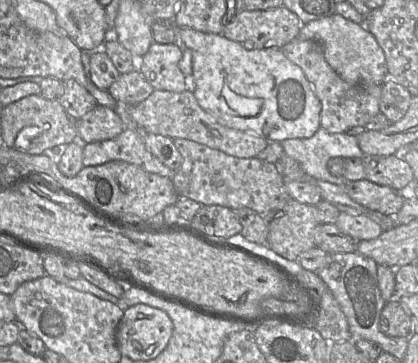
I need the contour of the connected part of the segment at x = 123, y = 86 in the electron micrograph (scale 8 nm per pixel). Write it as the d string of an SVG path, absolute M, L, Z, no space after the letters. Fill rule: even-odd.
M136 68L121 74L107 90L122 105L135 105L147 99L155 89Z

